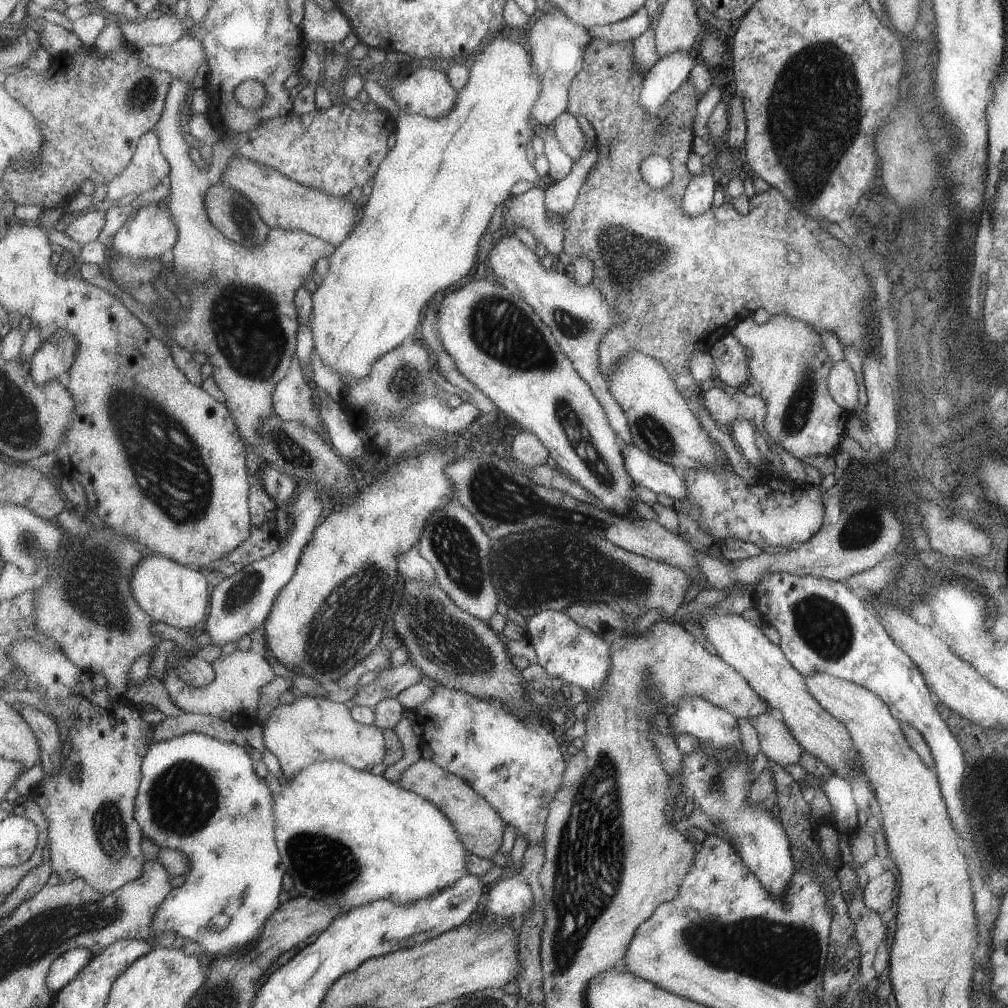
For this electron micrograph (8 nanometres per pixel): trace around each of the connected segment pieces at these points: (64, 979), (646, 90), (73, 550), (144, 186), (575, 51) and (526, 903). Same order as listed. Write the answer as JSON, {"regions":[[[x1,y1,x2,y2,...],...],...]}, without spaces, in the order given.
{"regions":[[[75,948,75,950,63,954,51,966,51,976,47,978,53,992,59,994,63,988,67,988,67,984,71,984,93,958,95,958,95,954,89,948]],[[673,52,657,60,643,78,639,106,647,116,657,116,667,98,689,78,697,58,689,52]],[[91,526,91,532,87,536,81,534,69,534,67,532,63,546,59,548,59,560,53,568,55,572,49,574,47,582,43,586,37,586,33,592,37,592,35,600,35,624,41,634,47,634,51,640,59,644,59,648,83,670,91,674,101,674,107,680,107,690,113,694,113,698,121,698,127,692,131,670,135,668,135,662,143,656,149,656,153,660,159,642,159,636,153,632,153,618,145,612,145,608,139,604,133,592,133,578,139,564,149,556,149,552,143,552,141,544,137,544,133,538,129,538,123,532,117,532,109,526,103,526,103,530,97,530]],[[147,132,139,140,139,150,131,166,107,186,107,204,113,204,123,194,139,196,153,190,155,186,169,182,171,174,173,166,159,148,159,132]],[[557,6,547,8,547,12,537,20,535,28,529,30,529,40,533,46,533,60,535,60,535,70,543,82,543,92,539,96,539,102,533,108,531,120,535,126,547,126,553,128,557,118,569,110,569,100,571,100,571,84,573,78,579,74,583,68,583,52,587,44,591,42,589,32,577,24,571,22,571,18]],[[509,876,507,880,501,878,499,882,487,888,487,910,491,914,515,918,525,916,533,906,535,902,531,886,527,882,517,880,515,876]]]}

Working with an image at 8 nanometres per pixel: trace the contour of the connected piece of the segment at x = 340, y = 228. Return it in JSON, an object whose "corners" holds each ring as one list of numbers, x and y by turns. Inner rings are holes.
{"corners":[[233,160,225,172,225,184,235,186,241,190,251,202,259,208,263,220,269,224,269,228,287,228,287,230,301,230,309,232,313,236,319,236,327,240,329,244,343,244,351,232,355,230,357,222,363,214,363,202,353,202,349,196,333,196,325,190,309,188,301,182,295,182,289,176,283,176,281,172,259,166,255,162,241,162]]}

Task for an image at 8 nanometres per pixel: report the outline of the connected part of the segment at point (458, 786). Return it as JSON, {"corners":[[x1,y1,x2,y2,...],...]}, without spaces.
{"corners":[[423,758,403,774,403,780,399,784,403,788,407,788,411,792,417,792,423,798,431,800,435,806,439,806,451,818,451,822,455,824,455,828,457,828,463,844,467,846,469,854,477,854,479,858,489,860,489,858,495,856,495,852,501,850,507,822,499,814,499,810,487,798,483,798,465,778,461,778,457,774,451,774,449,770,435,764,433,760]]}

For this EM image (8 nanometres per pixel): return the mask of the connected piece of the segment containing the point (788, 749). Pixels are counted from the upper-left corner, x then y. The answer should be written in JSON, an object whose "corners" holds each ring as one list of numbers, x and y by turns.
{"corners":[[767,710,767,712,763,712,763,716,751,718,749,722,757,730,761,752,769,758,769,762,779,764,783,768,799,762,803,748,793,738,787,724,775,712]]}

